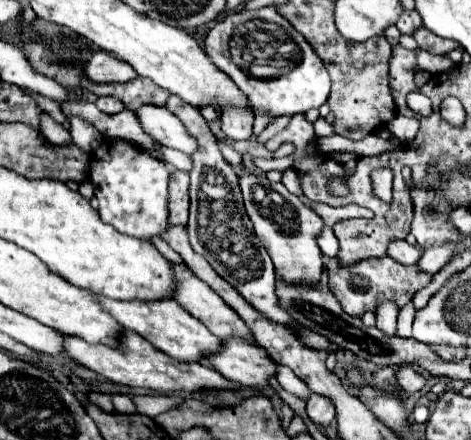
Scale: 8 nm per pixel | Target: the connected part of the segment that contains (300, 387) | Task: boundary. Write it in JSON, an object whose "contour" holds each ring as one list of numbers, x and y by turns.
{"contour":[[277,366,277,380,279,380,281,388,287,390,287,392,291,392,291,394,297,394,297,396,301,396,301,398,309,398,309,394,311,394,309,388,305,386,305,382,299,380,299,378,293,374,293,370,289,370,289,368,285,368,285,366]]}

